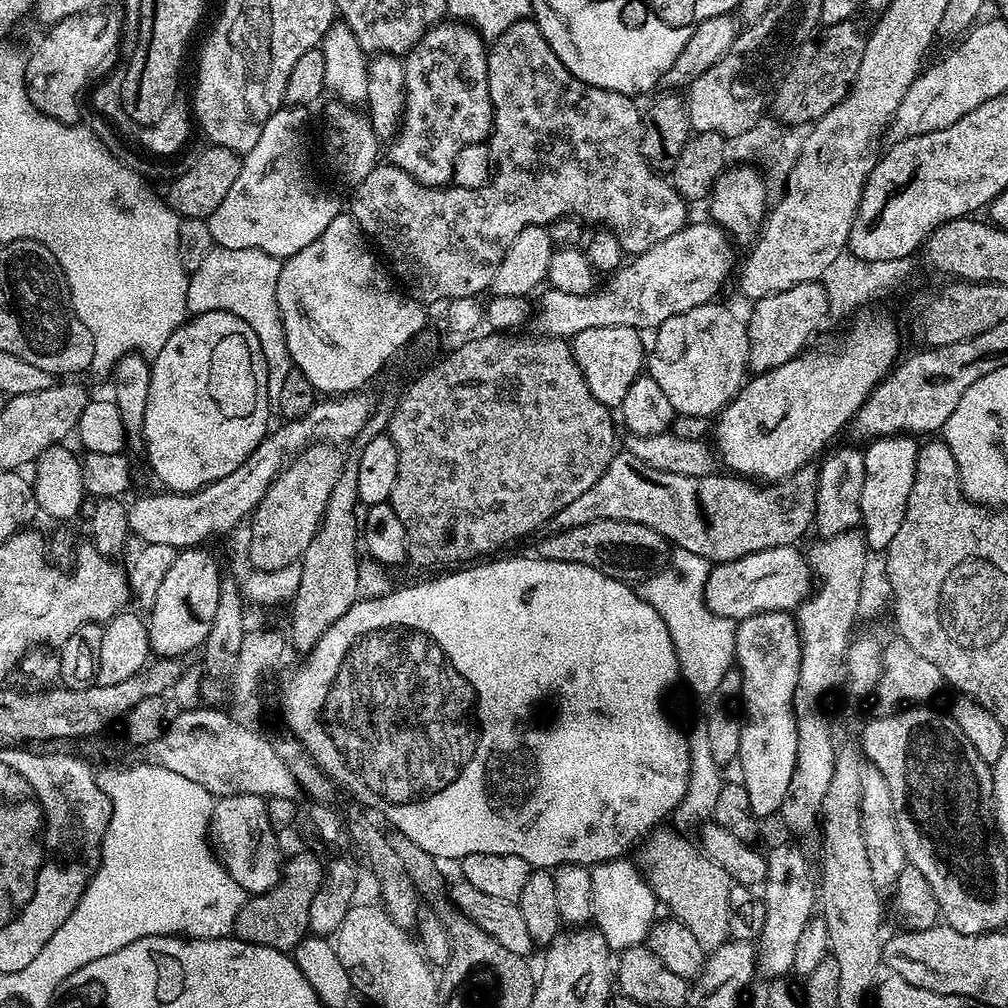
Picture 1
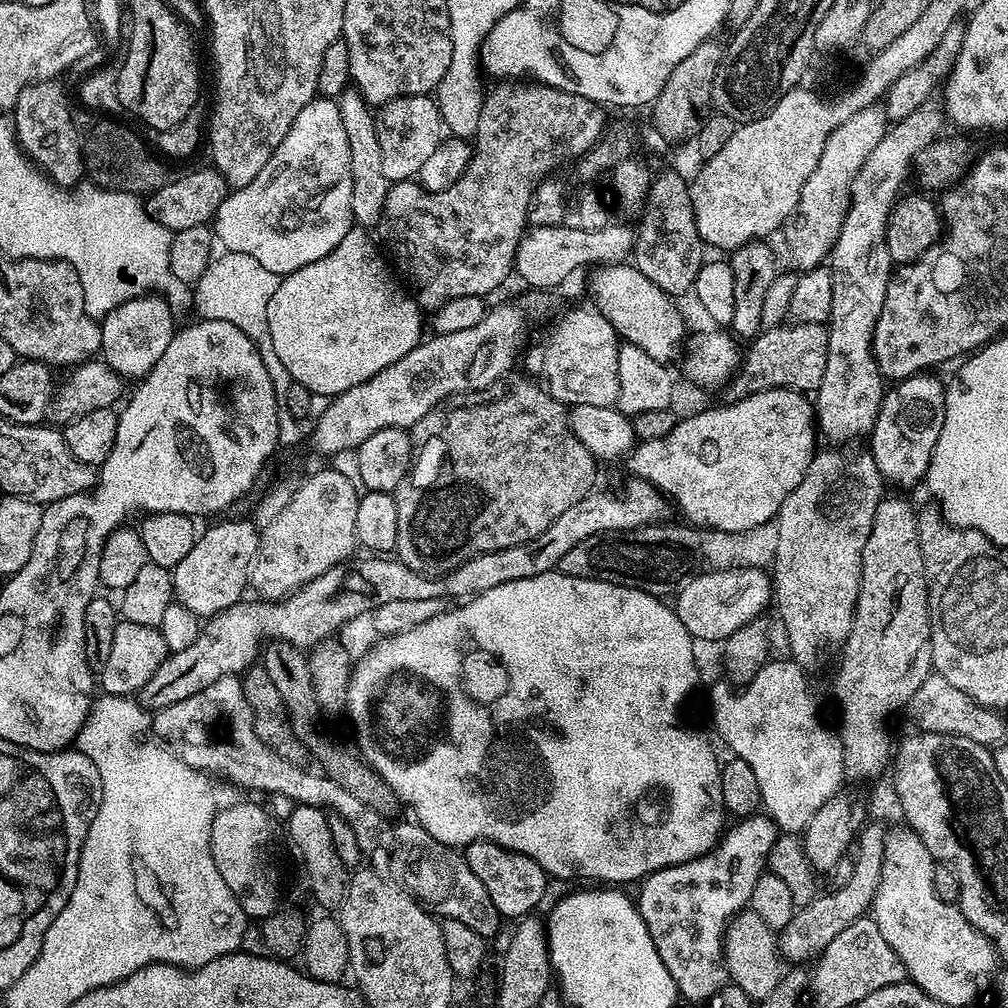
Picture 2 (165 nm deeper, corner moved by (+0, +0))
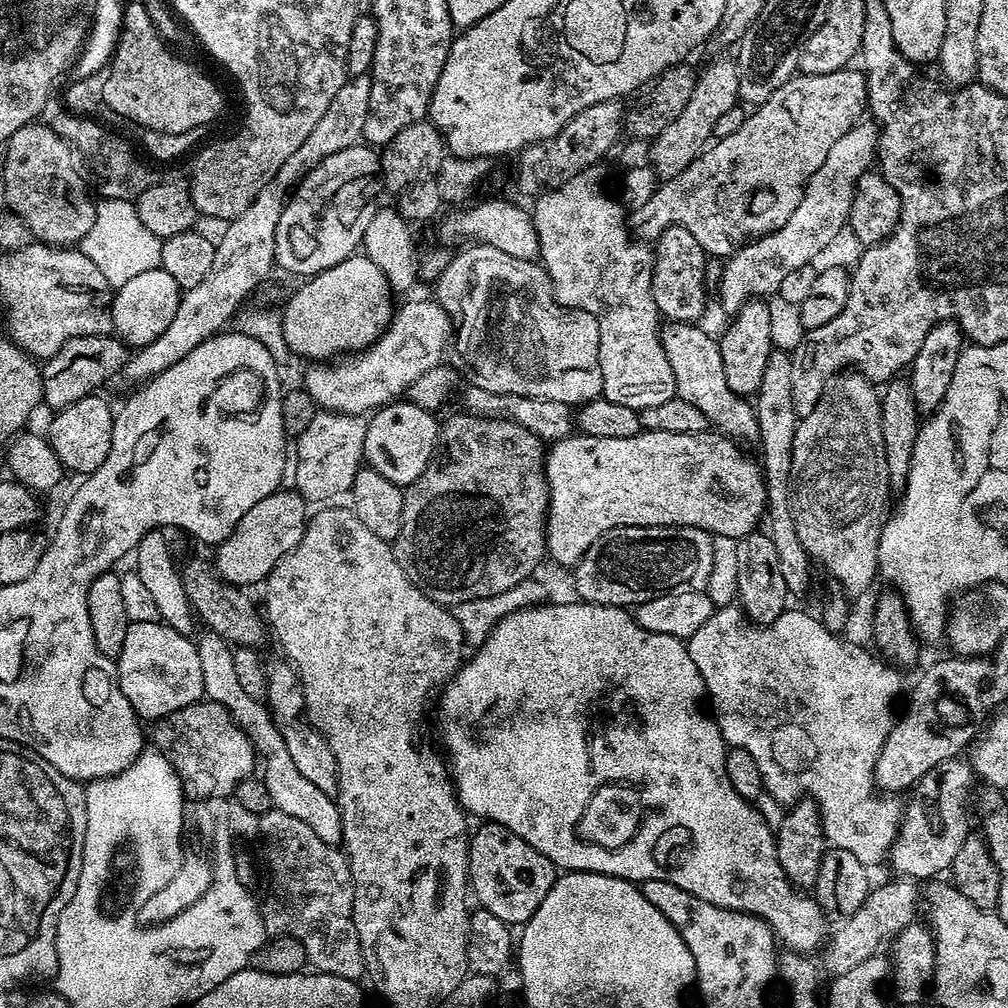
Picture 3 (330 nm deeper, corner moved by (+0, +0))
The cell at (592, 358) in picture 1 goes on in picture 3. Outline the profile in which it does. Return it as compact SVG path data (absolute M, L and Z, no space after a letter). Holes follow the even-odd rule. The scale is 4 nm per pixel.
M473 243L464 246L457 256L449 259L447 266L441 270L435 281L435 299L448 311L448 315L454 321L454 331L450 337L450 356L453 356L455 367L462 370L462 376L468 379L467 383L478 390L490 390L494 394L514 394L515 396L529 396L530 398L550 398L550 402L562 402L569 406L579 406L587 400L597 399L602 393L602 366L598 362L598 322L594 314L590 314L581 308L565 308L557 302L552 294L552 280L548 277L548 271L536 260L523 260L513 258L511 254L505 254L503 250L494 250L489 244Z

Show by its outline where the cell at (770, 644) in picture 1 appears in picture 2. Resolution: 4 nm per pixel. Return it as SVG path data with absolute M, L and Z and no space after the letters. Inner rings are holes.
M768 815L745 816L735 822L737 824L733 828L731 825L721 835L720 843L704 856L649 872L639 885L640 917L646 922L646 930L650 930L650 938L654 938L658 956L666 970L670 970L670 978L674 978L677 993L683 999L685 996L688 1000L711 1001L729 983L728 969L724 966L724 933L728 931L729 922L751 905L754 882L758 882L760 875L766 871L768 856L776 844L778 829Z

